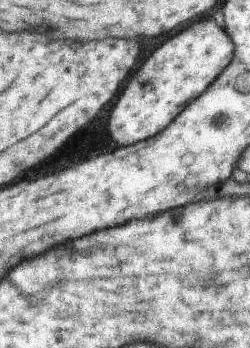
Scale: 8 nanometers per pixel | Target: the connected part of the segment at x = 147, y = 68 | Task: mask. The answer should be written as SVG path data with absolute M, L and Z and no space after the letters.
M219 18L195 22L189 28L175 34L173 38L169 38L167 42L163 42L159 48L155 48L153 54L149 54L145 58L141 68L129 78L123 94L119 94L113 110L109 112L107 138L113 142L111 148L125 148L125 146L143 142L143 140L159 134L159 130L163 130L173 118L177 118L177 114L181 110L185 110L185 106L189 102L193 102L195 98L199 98L207 90L207 86L219 76L219 72L223 68L227 68L227 64L231 62L231 56L233 56L233 44L227 38Z

